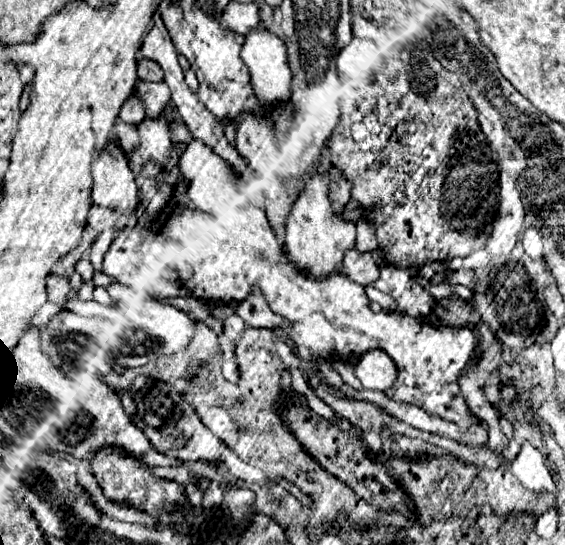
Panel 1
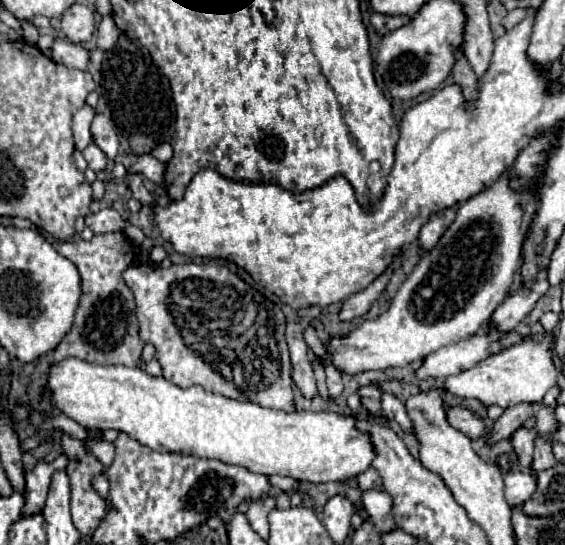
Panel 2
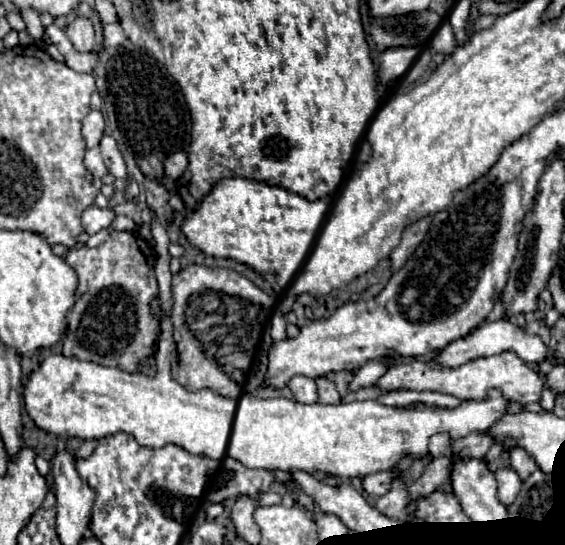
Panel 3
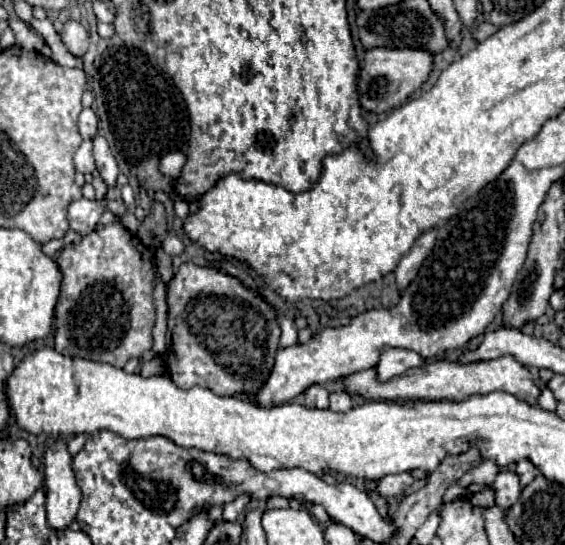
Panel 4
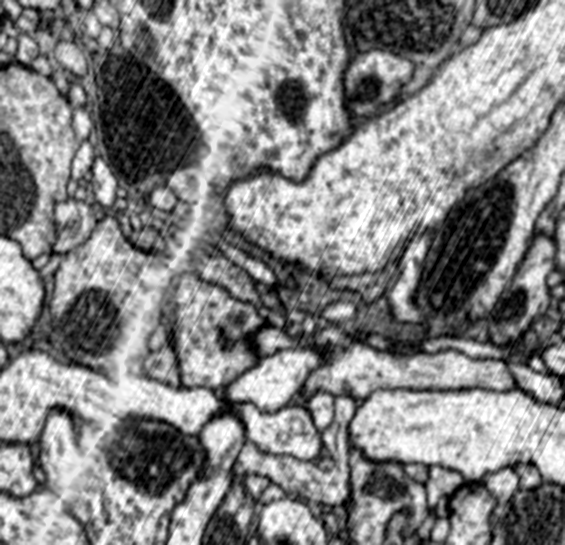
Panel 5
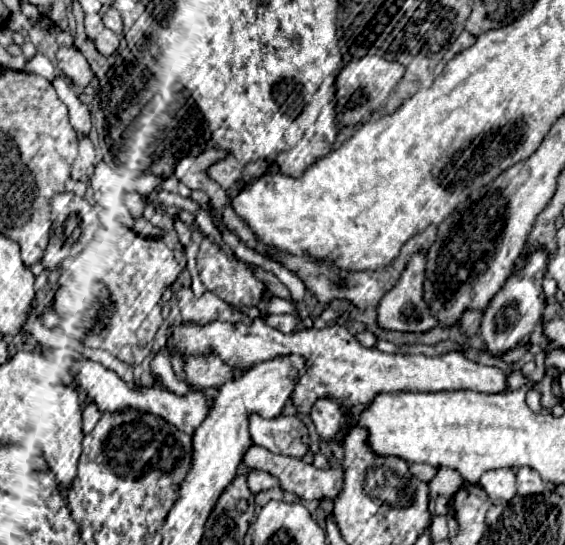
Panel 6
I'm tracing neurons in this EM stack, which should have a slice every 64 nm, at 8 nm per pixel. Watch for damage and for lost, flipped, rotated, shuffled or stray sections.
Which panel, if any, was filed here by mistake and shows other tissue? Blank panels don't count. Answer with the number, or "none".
1

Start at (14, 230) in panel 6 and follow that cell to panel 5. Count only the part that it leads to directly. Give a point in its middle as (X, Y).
(15, 165)

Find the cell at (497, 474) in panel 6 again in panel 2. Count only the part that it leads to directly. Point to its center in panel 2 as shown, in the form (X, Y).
(519, 486)

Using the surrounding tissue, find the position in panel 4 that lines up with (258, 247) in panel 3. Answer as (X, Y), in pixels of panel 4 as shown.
(247, 241)

